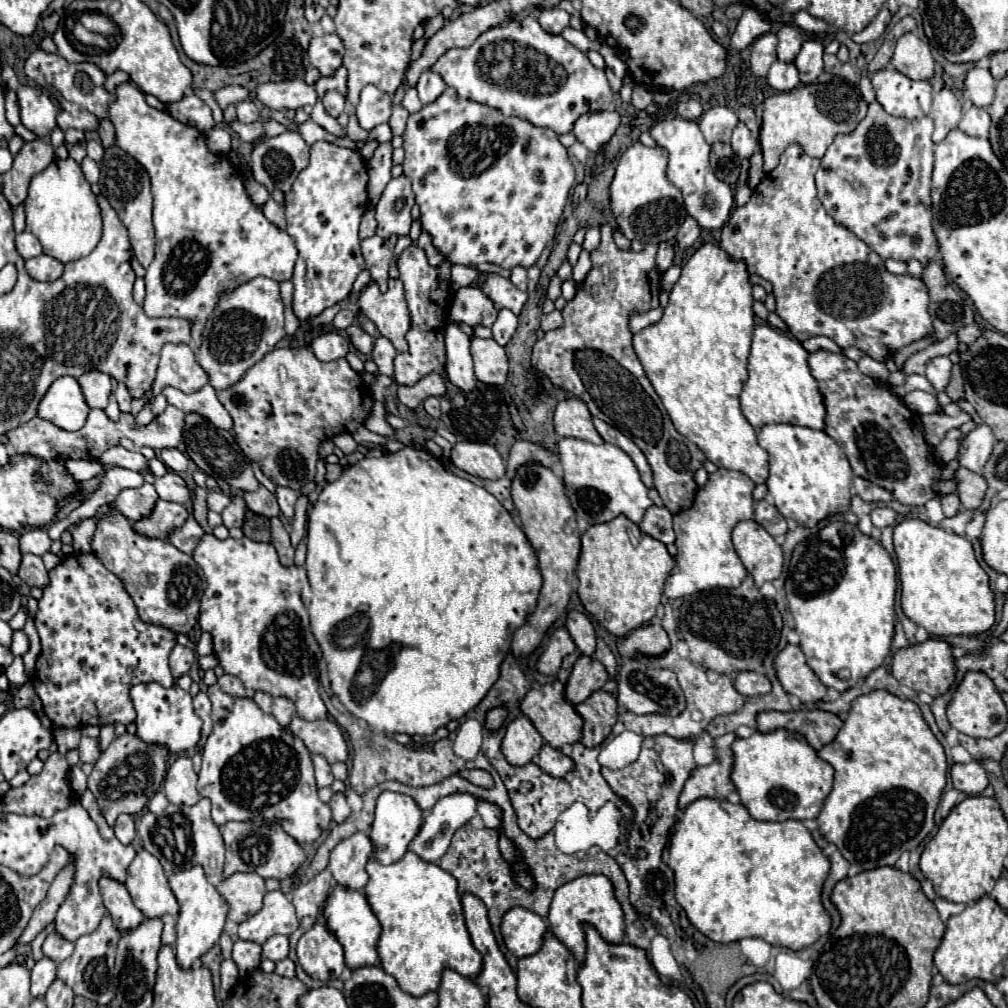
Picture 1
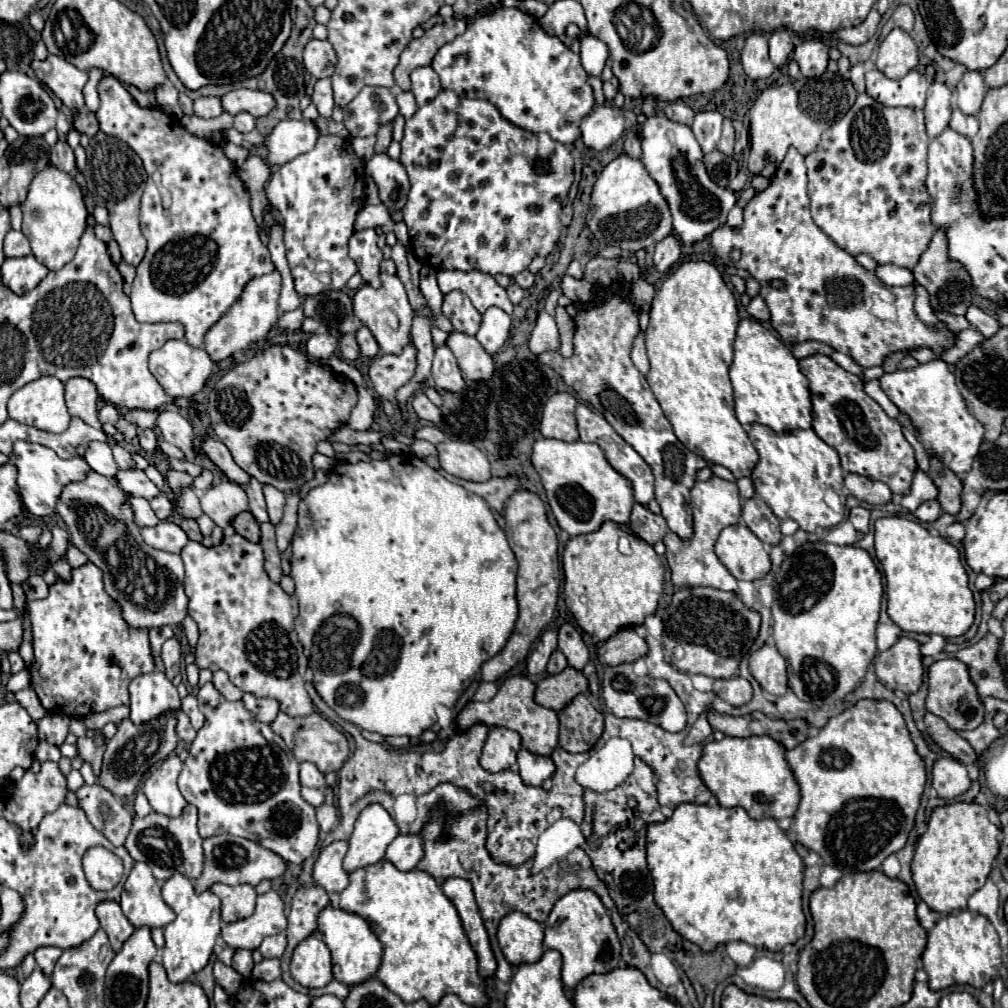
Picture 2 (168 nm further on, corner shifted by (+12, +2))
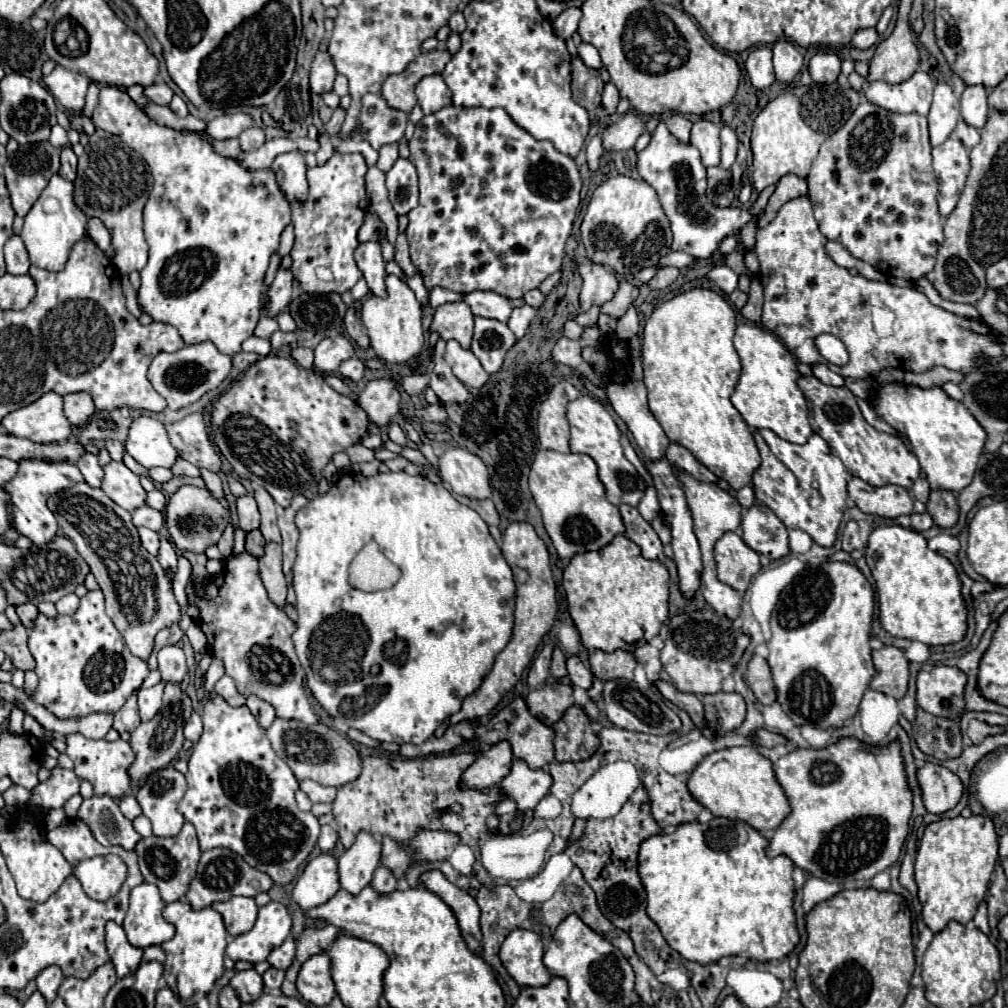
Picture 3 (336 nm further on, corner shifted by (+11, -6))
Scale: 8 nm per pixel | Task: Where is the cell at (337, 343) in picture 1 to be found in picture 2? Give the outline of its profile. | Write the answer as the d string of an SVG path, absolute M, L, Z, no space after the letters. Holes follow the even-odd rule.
M314 333L306 341L308 355L312 355L316 359L328 359L330 355L336 353L336 347L338 347L338 339L330 333Z

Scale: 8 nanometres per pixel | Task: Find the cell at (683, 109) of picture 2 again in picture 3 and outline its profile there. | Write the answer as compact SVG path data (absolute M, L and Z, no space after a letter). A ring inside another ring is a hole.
M681 113L671 115L671 117L665 119L665 125L667 125L667 129L671 131L671 135L677 137L681 143L687 143L687 141L689 141L691 121L689 121L685 115L681 115Z

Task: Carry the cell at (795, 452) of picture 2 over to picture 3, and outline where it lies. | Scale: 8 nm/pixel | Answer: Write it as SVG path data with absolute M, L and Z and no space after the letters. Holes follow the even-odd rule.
M757 429L753 437L761 453L761 465L751 481L757 501L767 505L787 529L801 529L809 533L817 545L831 547L847 509L847 467L817 433L813 433L805 445L785 441L769 429Z

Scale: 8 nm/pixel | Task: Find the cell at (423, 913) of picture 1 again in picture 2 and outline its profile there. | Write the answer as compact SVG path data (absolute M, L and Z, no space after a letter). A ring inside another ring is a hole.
M386 859L382 863L356 869L350 873L350 885L340 893L340 909L358 913L368 921L372 933L378 937L378 941L384 947L382 965L376 977L390 991L394 991L404 1003L426 999L430 1005L436 1005L442 995L454 993L472 1007L486 1005L484 979L478 973L476 953L472 951L470 941L462 929L462 921L458 917L456 907L448 897L444 897L442 887L436 883L436 879L430 873L420 869L400 871Z

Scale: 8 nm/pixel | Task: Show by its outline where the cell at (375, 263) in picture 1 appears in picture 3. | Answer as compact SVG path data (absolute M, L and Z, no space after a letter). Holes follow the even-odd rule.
M361 243L355 249L355 261L357 267L361 269L363 277L367 279L369 291L377 297L385 297L385 261L381 255L381 245L379 243Z

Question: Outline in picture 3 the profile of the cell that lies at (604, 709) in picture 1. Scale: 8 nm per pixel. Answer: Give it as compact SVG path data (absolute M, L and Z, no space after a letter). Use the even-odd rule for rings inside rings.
M573 705L553 725L555 731L555 761L583 761L589 759L597 747L599 737L591 731L591 723L579 705Z

